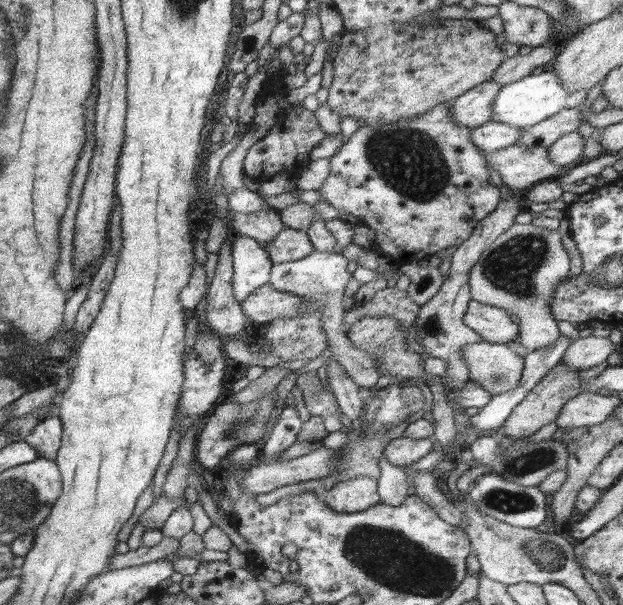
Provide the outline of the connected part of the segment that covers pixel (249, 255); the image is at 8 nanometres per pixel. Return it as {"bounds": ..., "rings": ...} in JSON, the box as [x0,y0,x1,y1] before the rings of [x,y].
{"bounds":[232,235,271,303],"rings":[[[248,235],[232,237],[233,287],[236,300],[241,303],[257,288],[269,281],[271,258],[263,244]]]}

